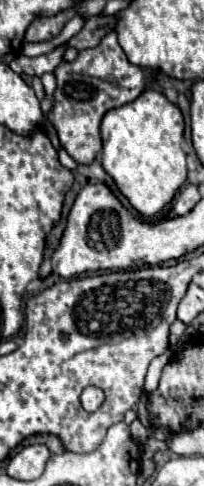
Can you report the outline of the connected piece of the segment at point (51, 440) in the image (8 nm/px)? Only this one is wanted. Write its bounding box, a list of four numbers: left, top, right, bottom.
[30,435,64,453]

